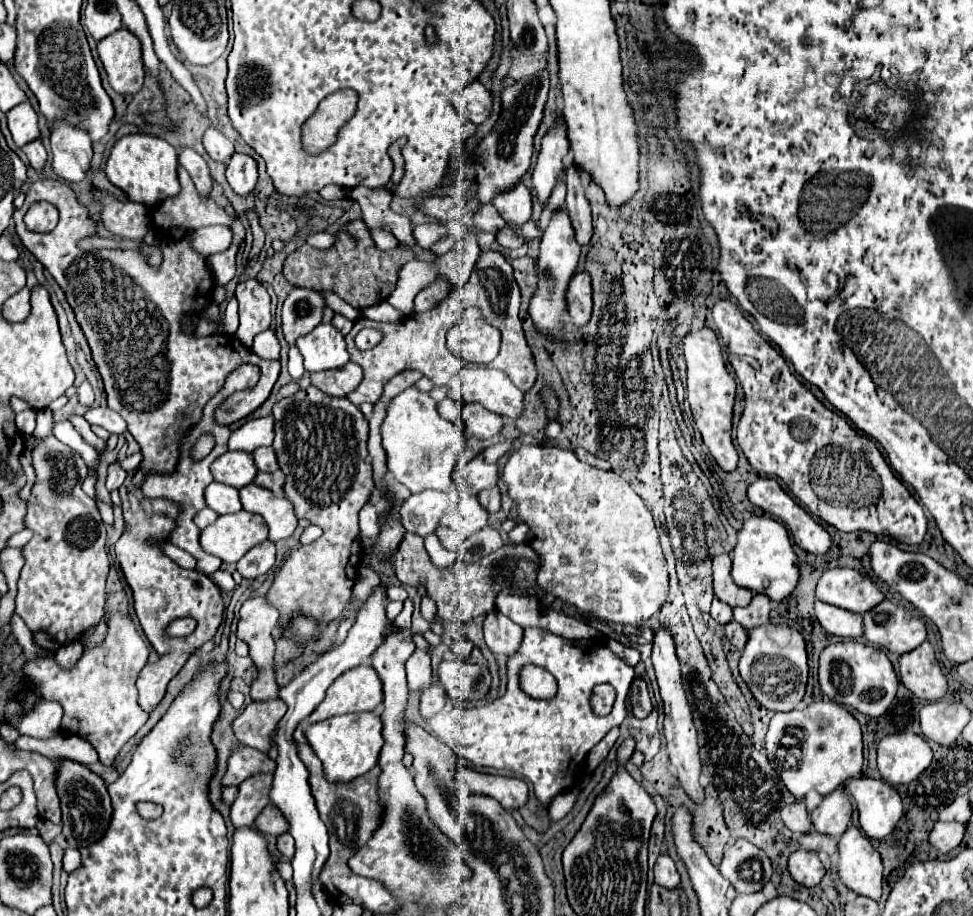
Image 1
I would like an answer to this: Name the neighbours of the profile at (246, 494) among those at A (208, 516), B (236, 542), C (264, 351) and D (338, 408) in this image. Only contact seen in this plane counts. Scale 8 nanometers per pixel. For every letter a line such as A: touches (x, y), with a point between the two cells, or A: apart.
A: apart
B: touches (262, 517)
C: apart
D: touches (291, 504)

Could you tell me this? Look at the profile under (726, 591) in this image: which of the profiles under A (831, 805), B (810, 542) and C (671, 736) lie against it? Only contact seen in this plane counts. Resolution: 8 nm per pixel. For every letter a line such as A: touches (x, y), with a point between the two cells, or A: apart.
A: apart
B: apart
C: apart

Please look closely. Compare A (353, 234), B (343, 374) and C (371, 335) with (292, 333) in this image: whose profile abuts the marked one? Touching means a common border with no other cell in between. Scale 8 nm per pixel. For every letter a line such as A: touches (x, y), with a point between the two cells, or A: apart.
A: touches (306, 287)
B: apart
C: apart

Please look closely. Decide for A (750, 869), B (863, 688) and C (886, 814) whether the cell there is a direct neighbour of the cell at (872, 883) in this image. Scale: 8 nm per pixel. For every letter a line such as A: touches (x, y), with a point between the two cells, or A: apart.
A: apart
B: apart
C: touches (865, 833)

